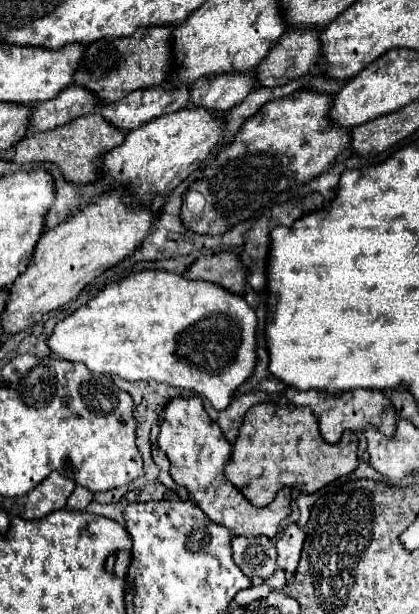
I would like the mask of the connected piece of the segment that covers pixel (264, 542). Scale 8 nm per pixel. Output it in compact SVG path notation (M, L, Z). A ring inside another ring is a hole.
M267 536L233 538L233 560L249 578L259 576L265 580L273 576L277 568L275 558L275 544Z

